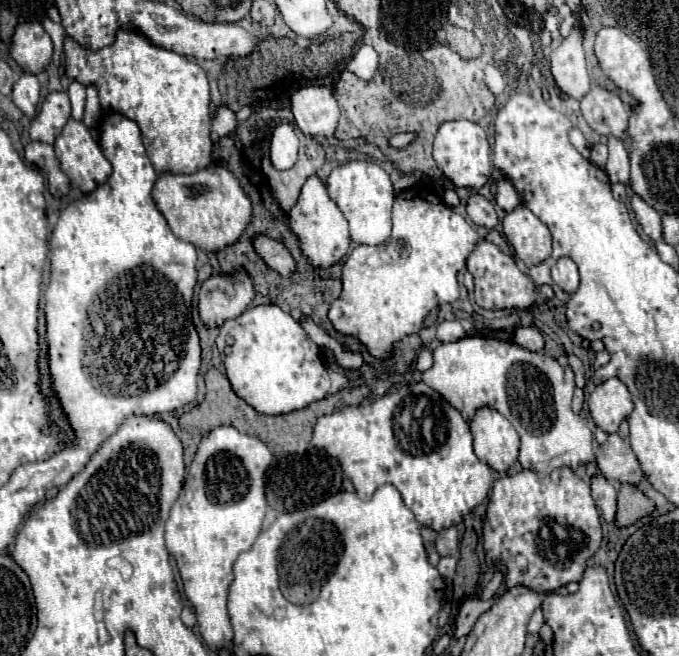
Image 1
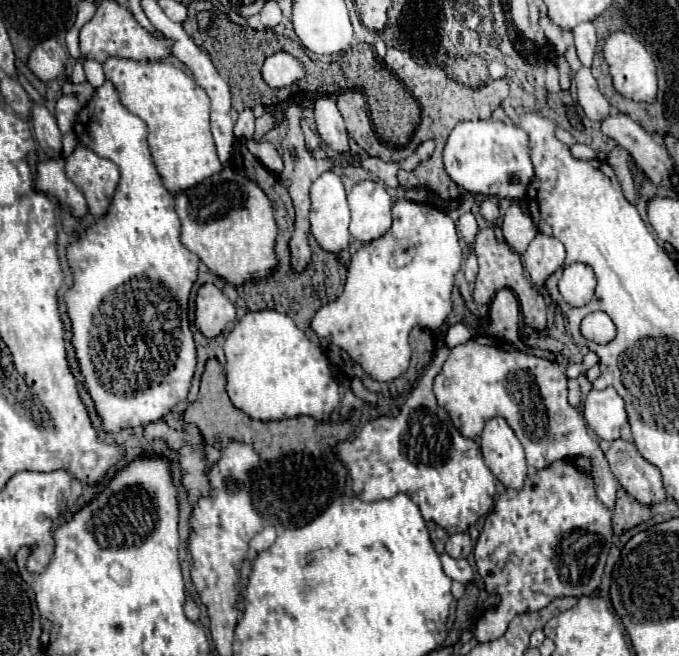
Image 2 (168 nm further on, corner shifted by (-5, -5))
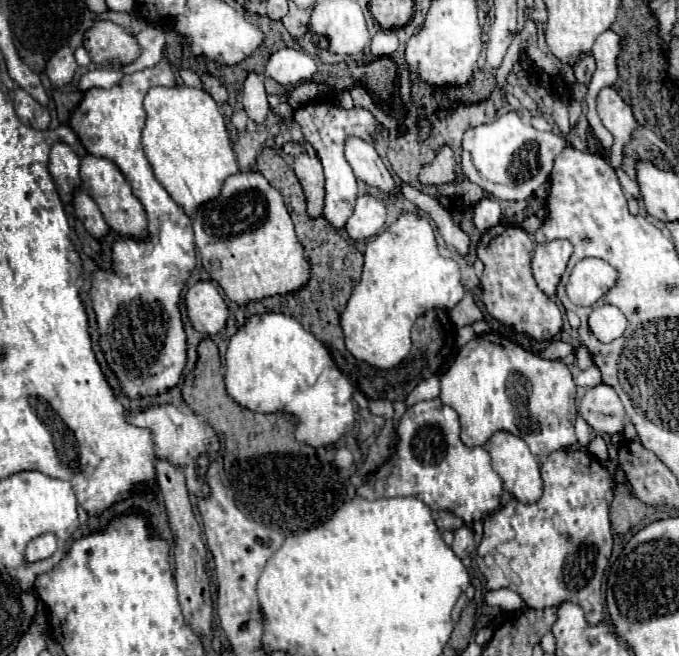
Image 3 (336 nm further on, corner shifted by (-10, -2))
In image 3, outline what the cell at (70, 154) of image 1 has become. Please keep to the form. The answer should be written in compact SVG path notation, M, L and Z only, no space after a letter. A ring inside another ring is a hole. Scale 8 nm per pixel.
M86 154L82 158L80 164L80 178L82 178L82 192L86 192L102 210L104 220L108 222L108 226L124 236L124 238L146 238L148 236L148 218L144 212L144 206L140 204L140 200L132 194L130 184L126 182L126 178L122 176L122 172L106 158L96 158Z

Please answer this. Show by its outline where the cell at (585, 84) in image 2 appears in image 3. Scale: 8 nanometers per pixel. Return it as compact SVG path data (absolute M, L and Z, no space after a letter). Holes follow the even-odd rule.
M602 88L598 94L598 116L606 130L614 136L610 162L614 168L618 168L622 160L622 148L630 142L632 132L638 128L638 122L632 114L632 108L612 88Z

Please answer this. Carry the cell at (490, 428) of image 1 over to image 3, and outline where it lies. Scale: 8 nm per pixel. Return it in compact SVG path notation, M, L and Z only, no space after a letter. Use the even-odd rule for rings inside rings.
M496 432L488 440L492 468L508 490L522 504L534 504L542 496L540 466L526 442L510 432Z

